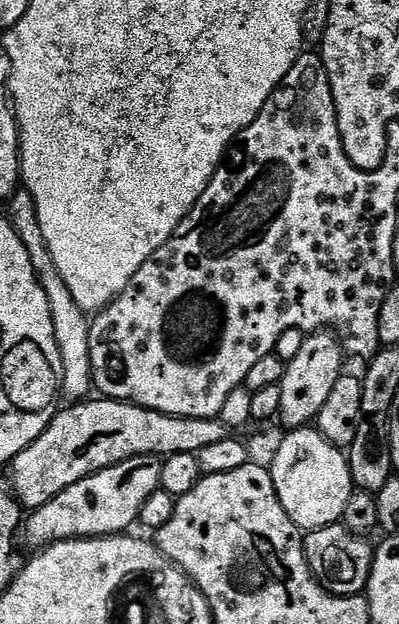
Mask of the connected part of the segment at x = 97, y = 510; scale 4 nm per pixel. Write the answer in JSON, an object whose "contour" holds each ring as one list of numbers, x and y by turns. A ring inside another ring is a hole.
{"contour":[[142,455,141,457,131,457,114,467,106,467,54,495,50,503,42,507,31,510,27,514,26,520,22,526,22,541,32,548,32,551,47,549,55,541,76,541,79,537,115,537,123,534,133,524,134,526,140,520,142,503,154,495,154,491,160,488,160,476,162,475,162,461,156,455]]}

